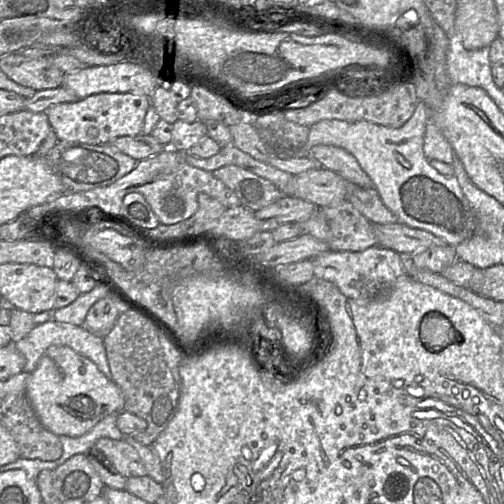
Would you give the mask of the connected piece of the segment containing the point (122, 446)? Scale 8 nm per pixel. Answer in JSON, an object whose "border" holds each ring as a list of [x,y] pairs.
{"border":[[[100,438],[95,442],[95,446],[125,479],[147,475],[137,451],[124,438]]]}

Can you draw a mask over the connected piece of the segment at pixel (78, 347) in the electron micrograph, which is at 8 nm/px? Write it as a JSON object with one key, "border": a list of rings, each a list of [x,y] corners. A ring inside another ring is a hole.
{"border":[[[54,319],[35,325],[24,338],[15,343],[16,349],[25,358],[23,371],[27,373],[33,372],[39,359],[51,345],[63,345],[70,347],[75,352],[90,359],[108,379],[112,379],[106,357],[103,337],[91,333],[84,326],[76,326],[71,323],[58,322]]]}

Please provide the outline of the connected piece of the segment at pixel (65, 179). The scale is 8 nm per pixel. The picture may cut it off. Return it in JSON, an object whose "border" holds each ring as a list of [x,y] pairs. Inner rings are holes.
{"border":[[[58,141],[46,156],[47,164],[63,185],[63,193],[76,193],[111,185],[132,171],[137,160],[122,153],[112,144],[91,145]]]}

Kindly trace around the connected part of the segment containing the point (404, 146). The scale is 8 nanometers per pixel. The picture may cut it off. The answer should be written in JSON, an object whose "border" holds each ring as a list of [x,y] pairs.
{"border":[[[421,101],[417,102],[410,119],[399,128],[389,128],[365,120],[321,120],[309,127],[309,136],[303,148],[306,155],[316,145],[345,149],[372,180],[381,201],[396,216],[397,222],[427,231],[455,247],[471,238],[475,217],[457,178],[440,174],[424,155],[424,134],[428,121],[429,110]]]}

